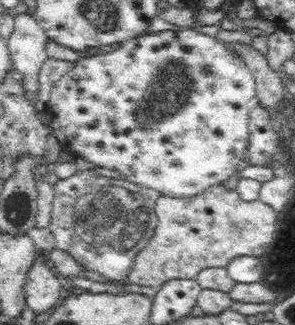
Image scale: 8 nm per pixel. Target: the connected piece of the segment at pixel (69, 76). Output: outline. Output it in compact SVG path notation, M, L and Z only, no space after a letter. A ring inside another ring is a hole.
M195 29L164 30L158 33L146 33L142 37L135 37L126 41L124 45L116 46L113 51L101 55L90 56L78 60L72 71L62 75L50 92L49 105L46 109L48 124L54 136L63 148L76 157L100 168L116 170L123 175L124 180L138 186L154 189L162 195L172 197L188 197L200 193L207 188L222 185L230 179L244 159L249 143L249 113L251 107L256 105L255 77L250 68L246 67L244 58L236 54L221 41L197 33Z

